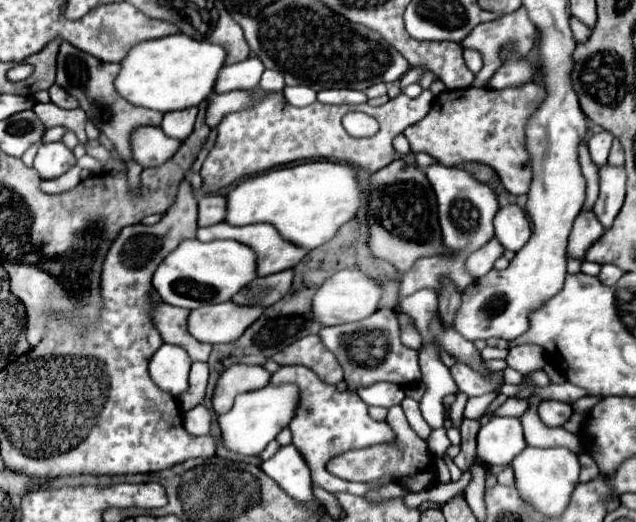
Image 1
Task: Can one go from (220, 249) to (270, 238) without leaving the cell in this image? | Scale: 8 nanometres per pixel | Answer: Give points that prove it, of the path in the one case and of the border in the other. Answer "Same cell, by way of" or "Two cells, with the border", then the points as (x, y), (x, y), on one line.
Two cells, with the border (196, 239), (201, 242), (234, 240), (235, 242), (246, 244), (257, 253), (258, 277)

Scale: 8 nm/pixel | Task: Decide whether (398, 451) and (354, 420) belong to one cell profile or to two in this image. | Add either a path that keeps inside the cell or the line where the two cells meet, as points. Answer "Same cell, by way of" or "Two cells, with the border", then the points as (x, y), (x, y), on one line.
Two cells, with the border (386, 421), (391, 425), (396, 434), (396, 440), (393, 443), (372, 445), (366, 448), (343, 452), (343, 455), (331, 458), (326, 465), (327, 468)

